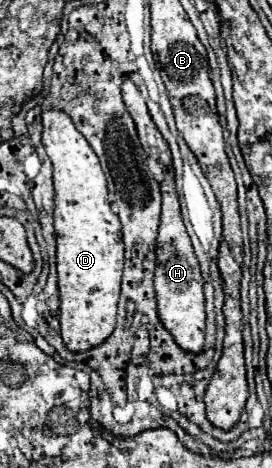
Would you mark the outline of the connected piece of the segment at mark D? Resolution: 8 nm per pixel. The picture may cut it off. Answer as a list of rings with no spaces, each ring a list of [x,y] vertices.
[[[61,110],[43,112],[43,146],[53,162],[55,184],[55,236],[57,236],[57,284],[61,292],[61,338],[71,352],[83,352],[103,344],[113,328],[119,300],[119,284],[123,272],[123,240],[119,216],[111,210],[107,200],[107,182],[101,172],[99,158],[91,150],[83,134],[73,126],[71,118]]]

